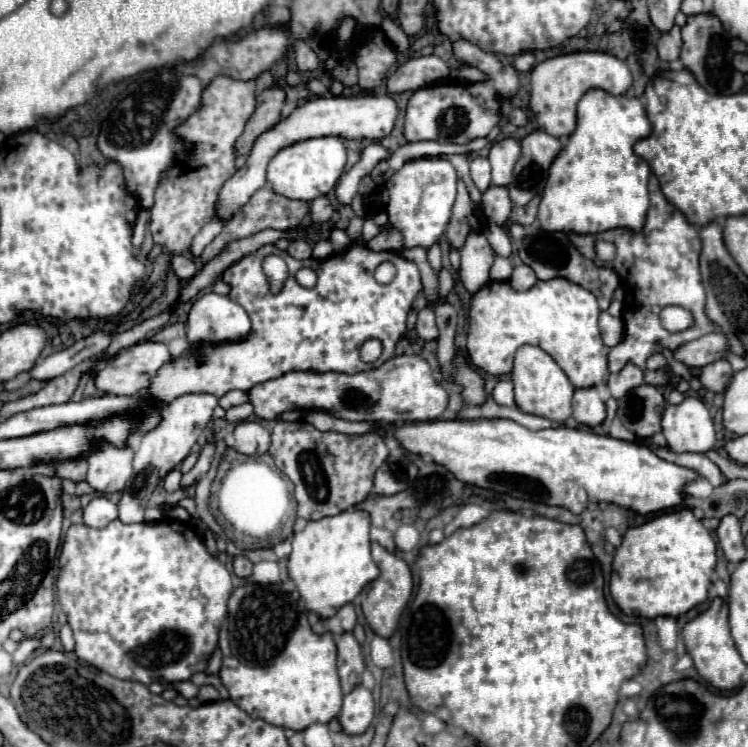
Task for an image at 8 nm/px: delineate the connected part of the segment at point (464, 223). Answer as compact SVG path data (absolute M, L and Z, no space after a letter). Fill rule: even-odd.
M458 181L458 195L452 207L452 217L446 229L448 241L452 249L460 249L468 237L468 233L482 229L482 215L472 207L468 189L464 185L464 181Z

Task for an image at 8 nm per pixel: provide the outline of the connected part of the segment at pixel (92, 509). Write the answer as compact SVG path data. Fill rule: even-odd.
M96 497L84 507L82 521L88 527L106 527L116 517L118 517L116 505L108 497Z

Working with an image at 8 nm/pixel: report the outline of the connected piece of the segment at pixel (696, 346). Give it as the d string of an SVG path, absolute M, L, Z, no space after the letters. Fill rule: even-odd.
M708 333L676 349L674 357L688 367L704 367L708 363L724 359L726 353L728 353L728 337L724 333Z

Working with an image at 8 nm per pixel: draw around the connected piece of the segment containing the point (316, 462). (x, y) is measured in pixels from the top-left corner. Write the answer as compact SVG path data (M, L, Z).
M276 421L268 453L274 457L276 467L296 485L294 497L298 503L298 517L316 521L348 511L372 493L374 473L386 461L388 447L384 437L374 431L364 435L342 435L318 431L314 425L304 421Z

